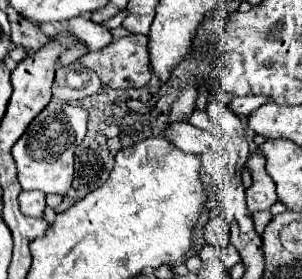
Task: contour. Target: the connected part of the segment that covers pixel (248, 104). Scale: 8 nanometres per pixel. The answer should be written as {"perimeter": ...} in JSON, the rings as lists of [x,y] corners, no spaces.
{"perimeter":[[[243,96],[243,98],[233,98],[233,102],[231,102],[231,110],[235,112],[235,114],[239,114],[239,116],[249,116],[255,108],[259,108],[261,104],[267,104],[269,102],[269,98],[265,98],[265,96]]]}

